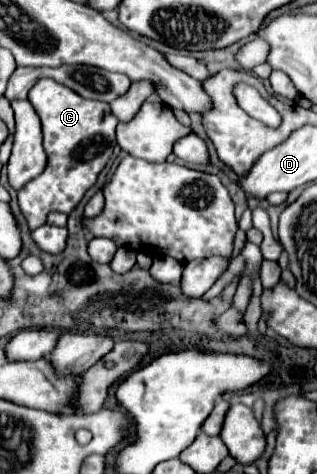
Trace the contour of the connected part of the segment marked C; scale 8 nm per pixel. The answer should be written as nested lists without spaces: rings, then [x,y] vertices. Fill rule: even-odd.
[[[41,79],[29,91],[29,101],[35,107],[41,127],[43,127],[43,147],[47,153],[47,167],[45,171],[31,179],[19,191],[19,207],[29,221],[29,229],[45,225],[47,215],[51,211],[71,213],[77,203],[83,199],[87,189],[97,183],[99,173],[109,163],[113,155],[115,141],[115,115],[103,101],[91,101],[79,97],[69,87],[53,79]]]

